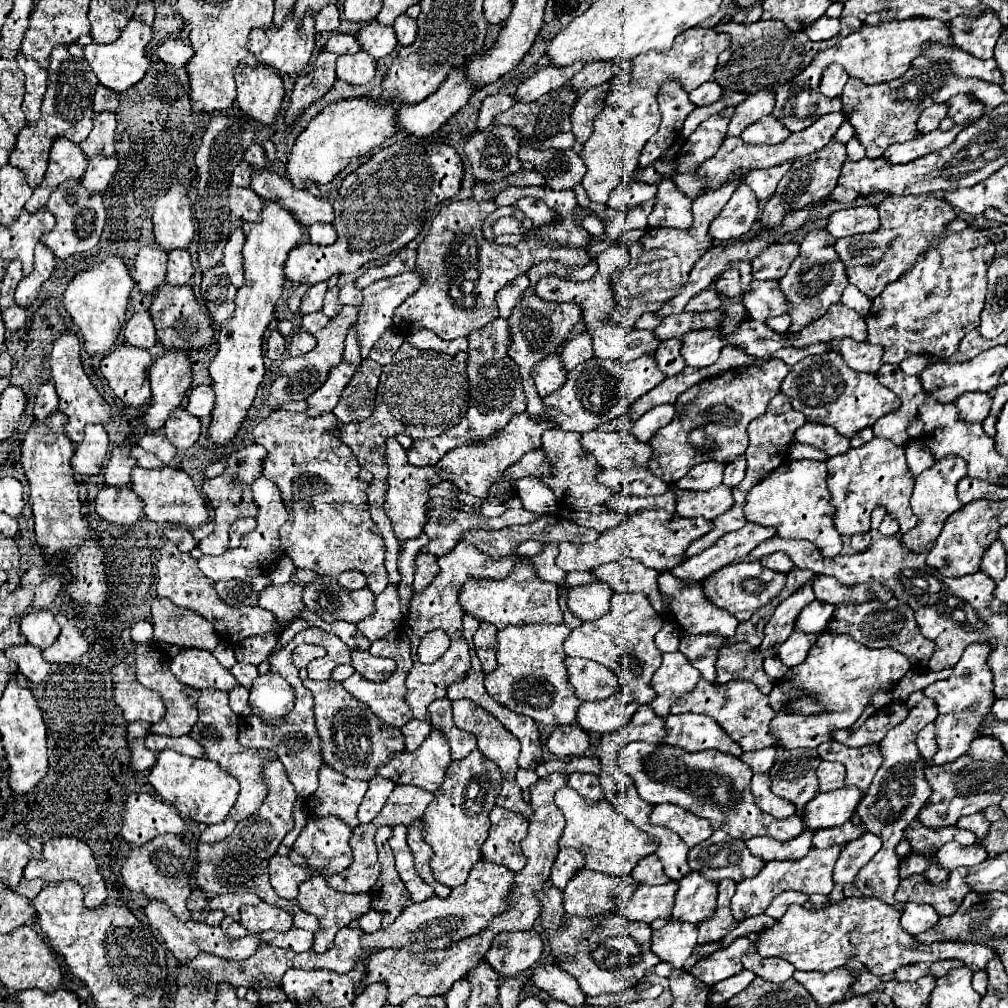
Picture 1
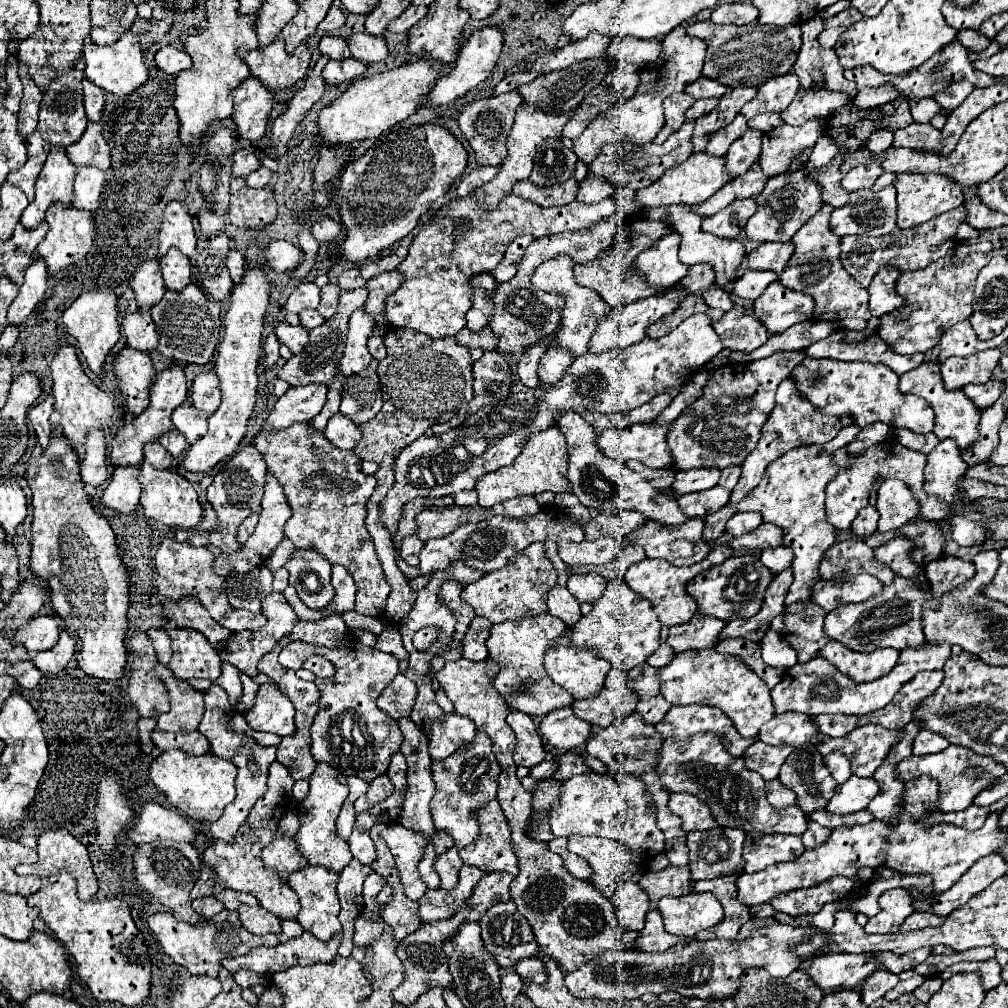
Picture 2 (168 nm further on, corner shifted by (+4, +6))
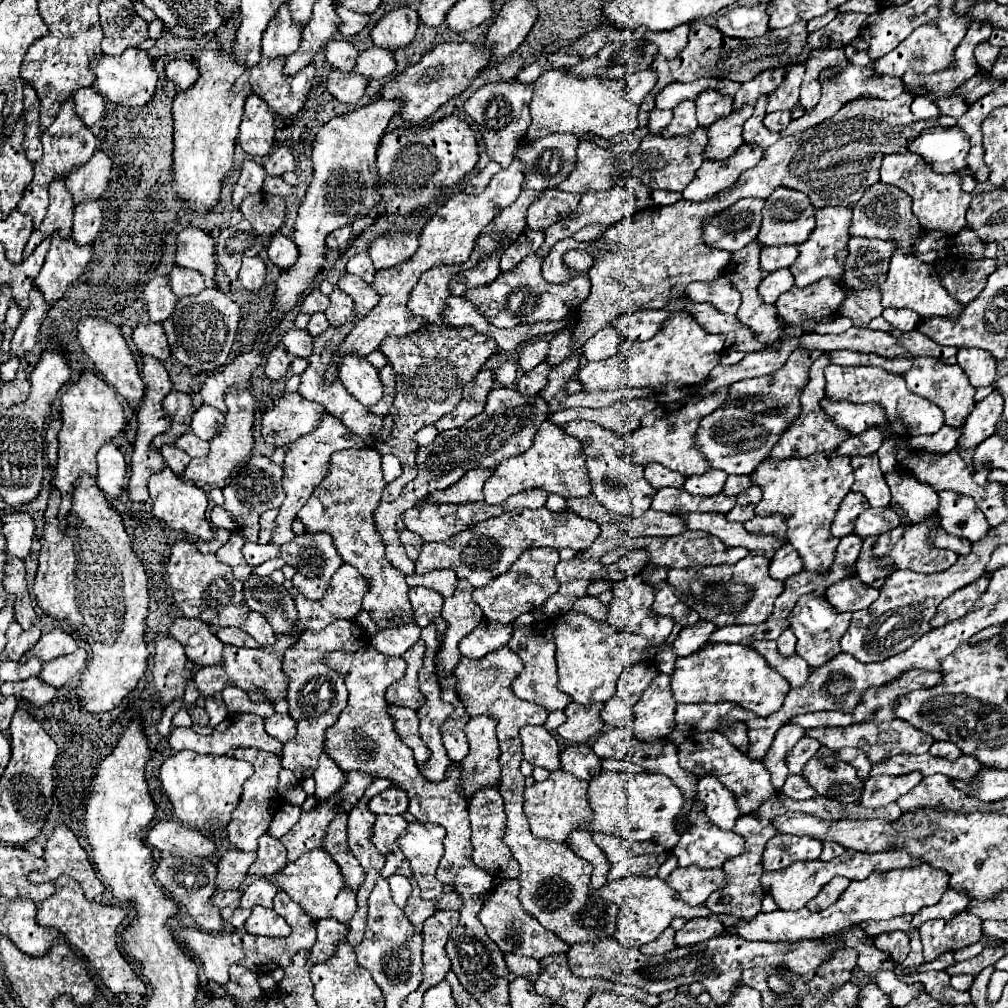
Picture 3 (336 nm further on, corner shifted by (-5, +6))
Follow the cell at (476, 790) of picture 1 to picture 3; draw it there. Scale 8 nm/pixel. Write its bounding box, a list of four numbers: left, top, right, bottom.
[458,716,500,796]

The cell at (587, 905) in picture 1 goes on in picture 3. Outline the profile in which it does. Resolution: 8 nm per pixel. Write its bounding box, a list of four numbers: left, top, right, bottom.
[592,832,668,882]

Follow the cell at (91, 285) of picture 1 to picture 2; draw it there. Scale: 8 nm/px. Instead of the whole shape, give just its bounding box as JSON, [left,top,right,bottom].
[63,292,119,376]

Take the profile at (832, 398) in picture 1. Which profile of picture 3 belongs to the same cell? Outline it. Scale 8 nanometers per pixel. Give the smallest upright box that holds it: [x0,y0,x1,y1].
[824,364,944,436]

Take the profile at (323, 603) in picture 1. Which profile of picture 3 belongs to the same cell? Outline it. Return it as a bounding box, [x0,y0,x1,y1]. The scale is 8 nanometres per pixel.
[280,534,342,600]

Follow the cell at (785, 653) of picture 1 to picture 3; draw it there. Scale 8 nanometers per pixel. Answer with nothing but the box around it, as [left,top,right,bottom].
[788,592,852,668]

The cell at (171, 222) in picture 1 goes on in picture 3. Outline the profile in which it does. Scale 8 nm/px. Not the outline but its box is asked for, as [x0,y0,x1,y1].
[176,226,214,276]

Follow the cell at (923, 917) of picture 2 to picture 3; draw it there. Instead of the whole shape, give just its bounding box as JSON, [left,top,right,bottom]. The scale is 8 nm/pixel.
[920,912,982,960]

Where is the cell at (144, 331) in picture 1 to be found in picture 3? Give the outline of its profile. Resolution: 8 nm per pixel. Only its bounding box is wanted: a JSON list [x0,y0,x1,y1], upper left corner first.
[132,322,170,362]

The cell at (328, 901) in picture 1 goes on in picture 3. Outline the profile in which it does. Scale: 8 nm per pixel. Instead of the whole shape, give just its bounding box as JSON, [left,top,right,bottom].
[276,848,356,924]

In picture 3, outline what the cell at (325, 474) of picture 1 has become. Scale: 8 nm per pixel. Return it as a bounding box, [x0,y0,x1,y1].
[298,448,414,628]

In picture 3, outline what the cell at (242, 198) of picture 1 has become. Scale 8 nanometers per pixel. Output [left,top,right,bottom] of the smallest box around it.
[240,192,286,236]

